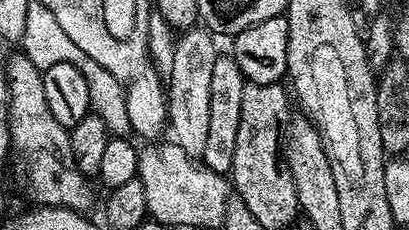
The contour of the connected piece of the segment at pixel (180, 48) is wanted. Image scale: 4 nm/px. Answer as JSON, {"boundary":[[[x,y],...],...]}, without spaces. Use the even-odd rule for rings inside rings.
{"boundary":[[[204,27],[186,29],[176,38],[174,63],[167,72],[167,96],[169,119],[167,133],[172,144],[183,147],[187,155],[201,159],[206,150],[207,135],[210,134],[211,71],[219,56],[214,34]]]}

